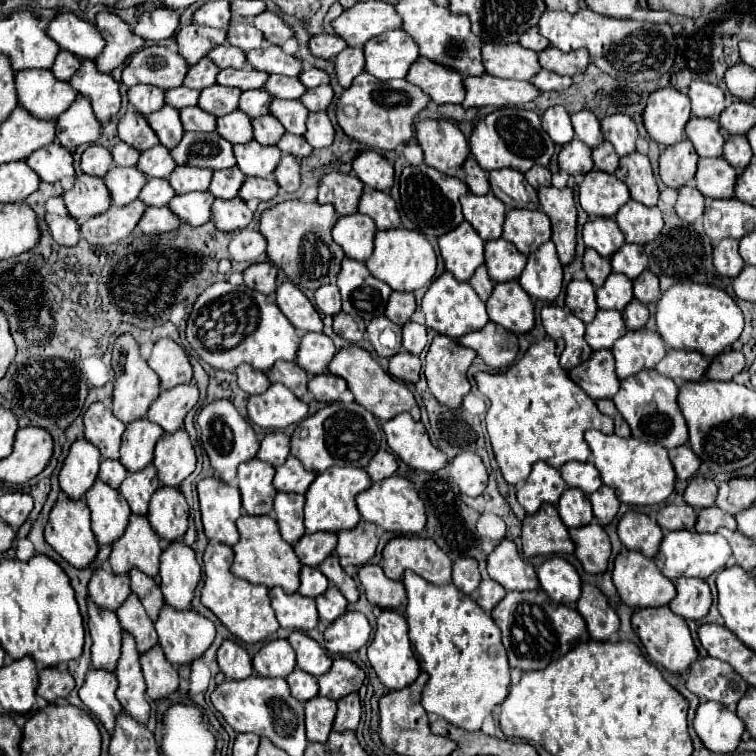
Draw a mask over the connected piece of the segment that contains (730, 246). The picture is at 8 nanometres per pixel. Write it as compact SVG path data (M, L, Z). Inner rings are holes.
M720 240L720 244L716 244L714 266L718 274L728 278L734 278L744 268L744 260L738 254L738 240Z

